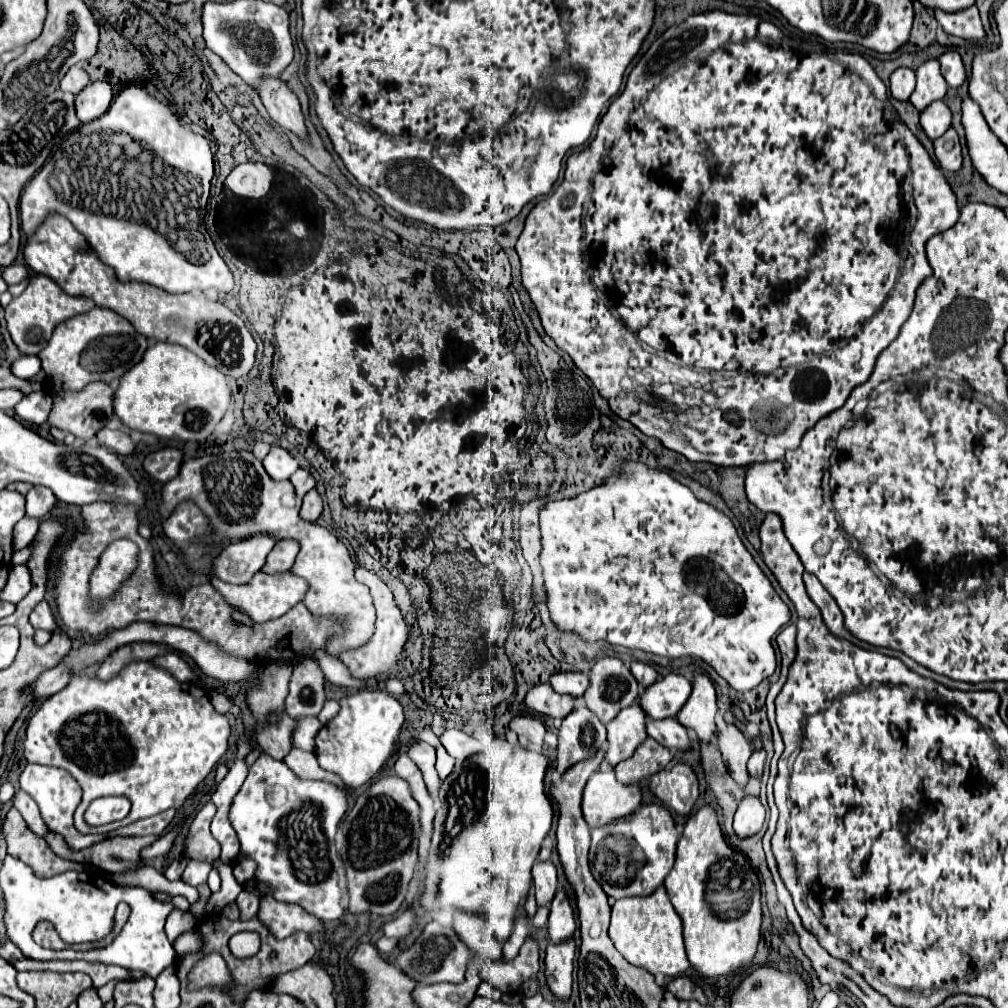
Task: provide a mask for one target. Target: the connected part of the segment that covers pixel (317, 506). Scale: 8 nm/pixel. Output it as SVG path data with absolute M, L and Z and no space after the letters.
M312 488L304 498L302 498L302 508L300 508L300 516L308 522L318 520L318 516L322 514L322 498L320 492L316 488Z

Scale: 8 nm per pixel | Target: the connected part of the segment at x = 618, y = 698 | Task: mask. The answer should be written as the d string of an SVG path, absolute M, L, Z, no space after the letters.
M602 656L590 670L590 686L584 694L586 706L608 724L622 708L638 698L638 682L624 662L616 656Z

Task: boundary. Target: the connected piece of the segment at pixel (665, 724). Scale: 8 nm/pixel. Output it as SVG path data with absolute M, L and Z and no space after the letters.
M666 718L666 720L646 720L646 732L652 736L658 744L666 748L678 748L678 750L688 750L690 748L690 738L686 734L686 728L678 724L676 718Z

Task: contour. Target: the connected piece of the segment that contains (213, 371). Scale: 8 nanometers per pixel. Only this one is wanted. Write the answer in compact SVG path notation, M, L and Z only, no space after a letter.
M156 342L146 350L144 358L120 378L120 386L114 394L114 414L124 426L138 432L198 442L214 432L214 426L224 418L230 400L226 376L218 368L208 366L184 346Z

